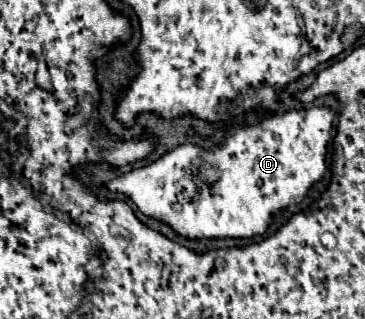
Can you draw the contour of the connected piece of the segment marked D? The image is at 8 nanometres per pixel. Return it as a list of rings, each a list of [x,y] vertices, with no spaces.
[[[307,107],[293,109],[283,115],[275,115],[269,121],[263,121],[245,129],[231,129],[227,141],[211,153],[201,151],[199,147],[185,143],[175,151],[169,151],[159,161],[129,171],[109,183],[111,191],[119,191],[133,199],[141,213],[161,219],[171,225],[177,233],[201,239],[201,237],[253,237],[265,233],[269,219],[275,211],[287,205],[301,201],[309,187],[319,181],[325,173],[325,153],[331,139],[331,125],[335,113],[329,107]]]

